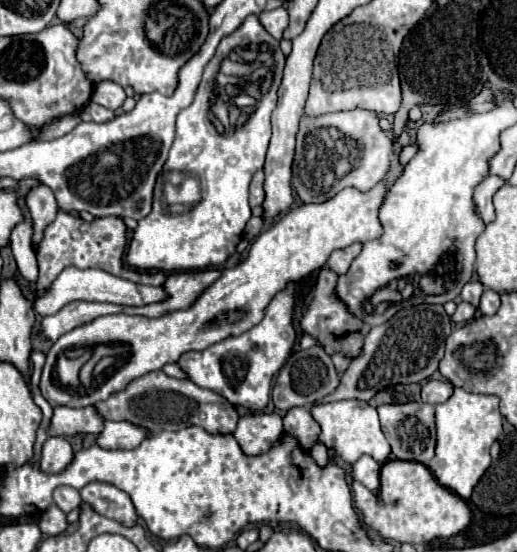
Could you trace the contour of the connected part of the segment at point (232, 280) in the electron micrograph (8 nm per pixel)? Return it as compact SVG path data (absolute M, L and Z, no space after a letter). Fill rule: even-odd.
M377 183L369 191L359 191L355 187L347 187L339 191L335 197L323 203L307 203L291 209L285 217L281 217L275 225L267 227L251 245L249 255L243 263L233 269L223 269L223 275L217 283L209 285L201 297L185 311L173 311L155 319L137 317L137 315L105 315L91 323L71 329L61 335L47 353L47 361L43 367L43 375L39 381L41 395L49 401L51 407L67 405L67 407L87 407L99 401L109 399L113 393L123 391L133 379L139 379L151 371L163 369L167 363L177 363L179 357L187 351L203 351L213 343L219 343L227 337L237 337L241 331L257 325L269 301L281 291L287 281L299 281L301 277L321 269L331 251L343 249L355 241L377 239L383 231L379 221L379 207L387 195L387 183ZM211 319L219 319L217 325L209 325ZM127 343L129 355L123 365L115 369L115 381L105 381L105 385L95 385L93 389L85 389L83 385L71 387L63 385L57 377L57 357L69 349L77 347L95 347L95 345L115 345Z

